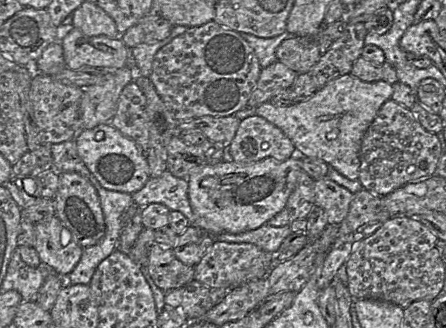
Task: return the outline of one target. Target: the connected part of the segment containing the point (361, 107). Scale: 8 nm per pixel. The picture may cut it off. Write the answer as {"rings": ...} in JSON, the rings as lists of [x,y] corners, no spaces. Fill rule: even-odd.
{"rings":[[[346,74],[328,82],[305,101],[288,106],[268,101],[257,106],[255,113],[281,129],[293,142],[297,153],[321,159],[346,178],[357,180],[362,139],[392,94],[393,85],[384,80],[364,82]]]}

